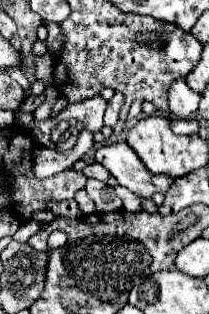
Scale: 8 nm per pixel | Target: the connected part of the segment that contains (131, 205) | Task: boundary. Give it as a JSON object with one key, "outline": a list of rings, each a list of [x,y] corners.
{"outline":[[[120,185],[114,189],[116,189],[116,195],[122,199],[126,211],[142,211],[142,203],[138,195],[134,195],[132,191],[126,191],[126,187],[120,187]]]}

